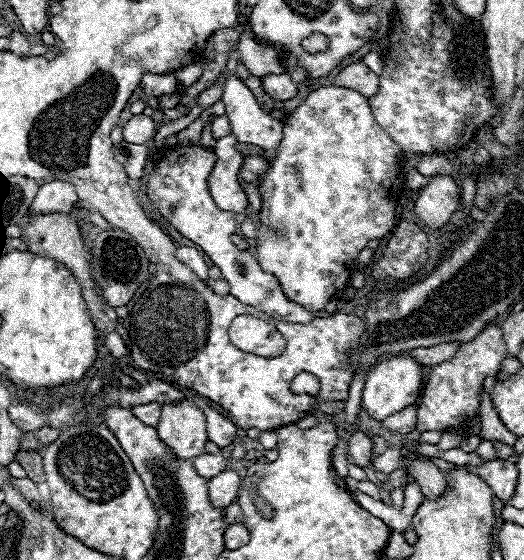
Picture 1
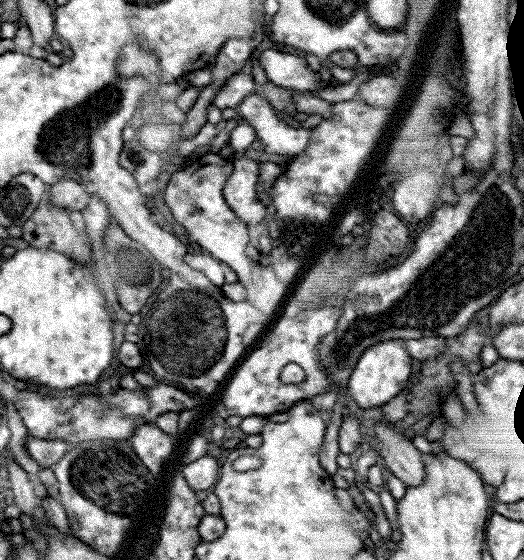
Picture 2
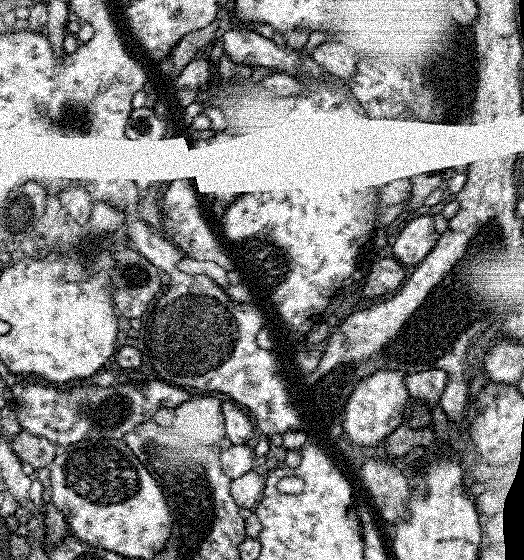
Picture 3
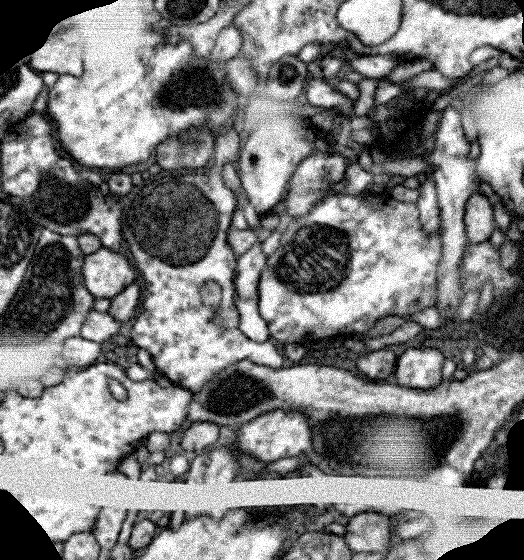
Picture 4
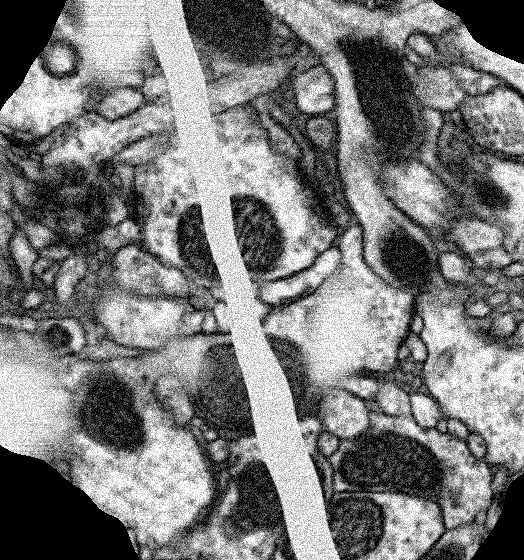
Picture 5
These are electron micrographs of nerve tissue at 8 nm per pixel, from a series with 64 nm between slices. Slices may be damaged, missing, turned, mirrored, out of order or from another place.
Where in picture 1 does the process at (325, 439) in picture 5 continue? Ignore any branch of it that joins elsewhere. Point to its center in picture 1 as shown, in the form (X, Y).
(151, 414)

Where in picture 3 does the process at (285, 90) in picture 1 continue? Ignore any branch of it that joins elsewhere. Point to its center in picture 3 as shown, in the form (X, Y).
(284, 86)

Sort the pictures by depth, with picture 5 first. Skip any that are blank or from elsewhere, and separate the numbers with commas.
5, 4, 3, 2, 1

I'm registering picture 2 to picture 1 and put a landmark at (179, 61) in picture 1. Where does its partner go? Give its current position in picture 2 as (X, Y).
(192, 68)

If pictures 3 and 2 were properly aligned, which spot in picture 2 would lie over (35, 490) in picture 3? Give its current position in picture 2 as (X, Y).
(40, 493)

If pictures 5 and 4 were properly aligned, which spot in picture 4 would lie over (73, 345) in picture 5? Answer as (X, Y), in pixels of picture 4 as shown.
(273, 82)

